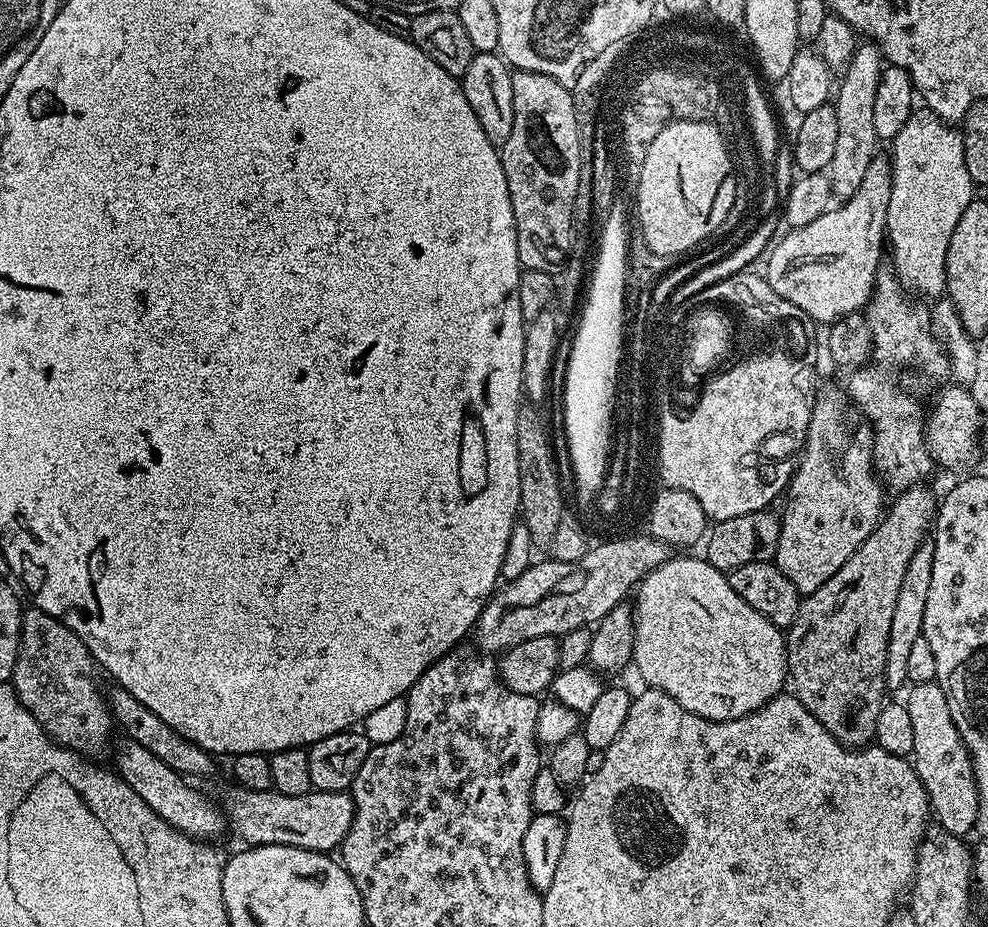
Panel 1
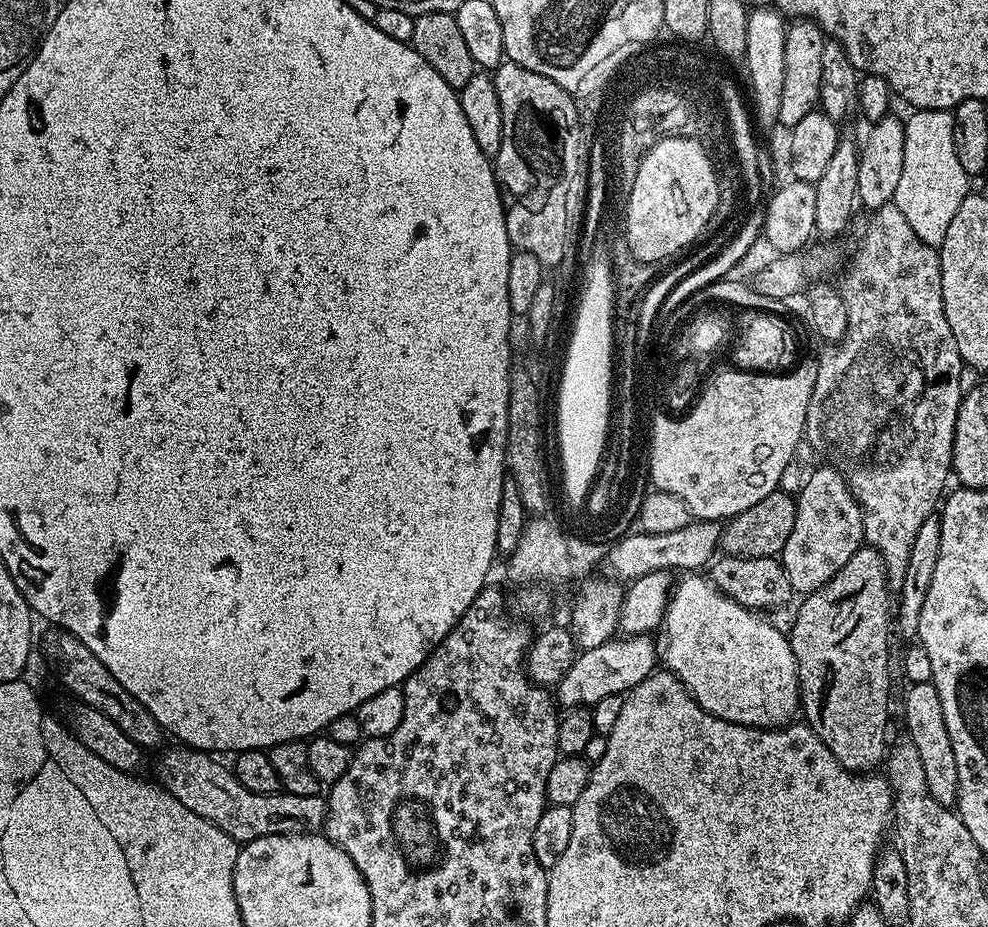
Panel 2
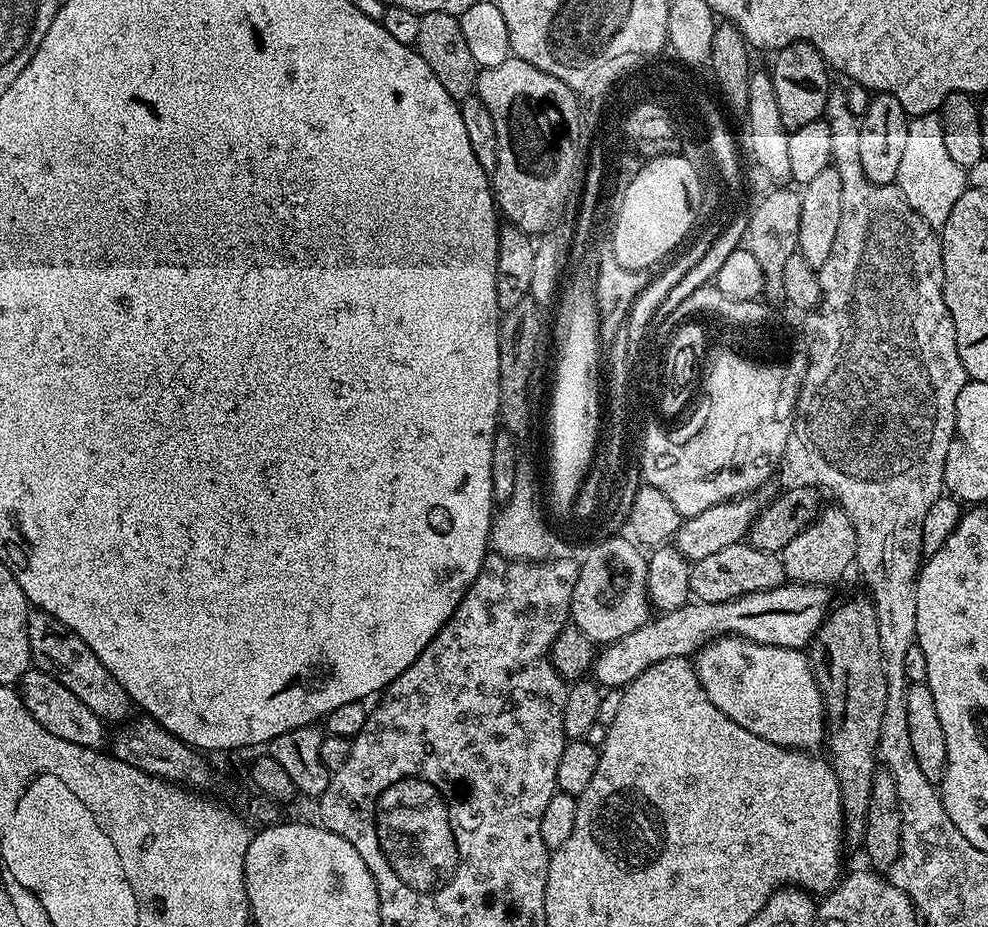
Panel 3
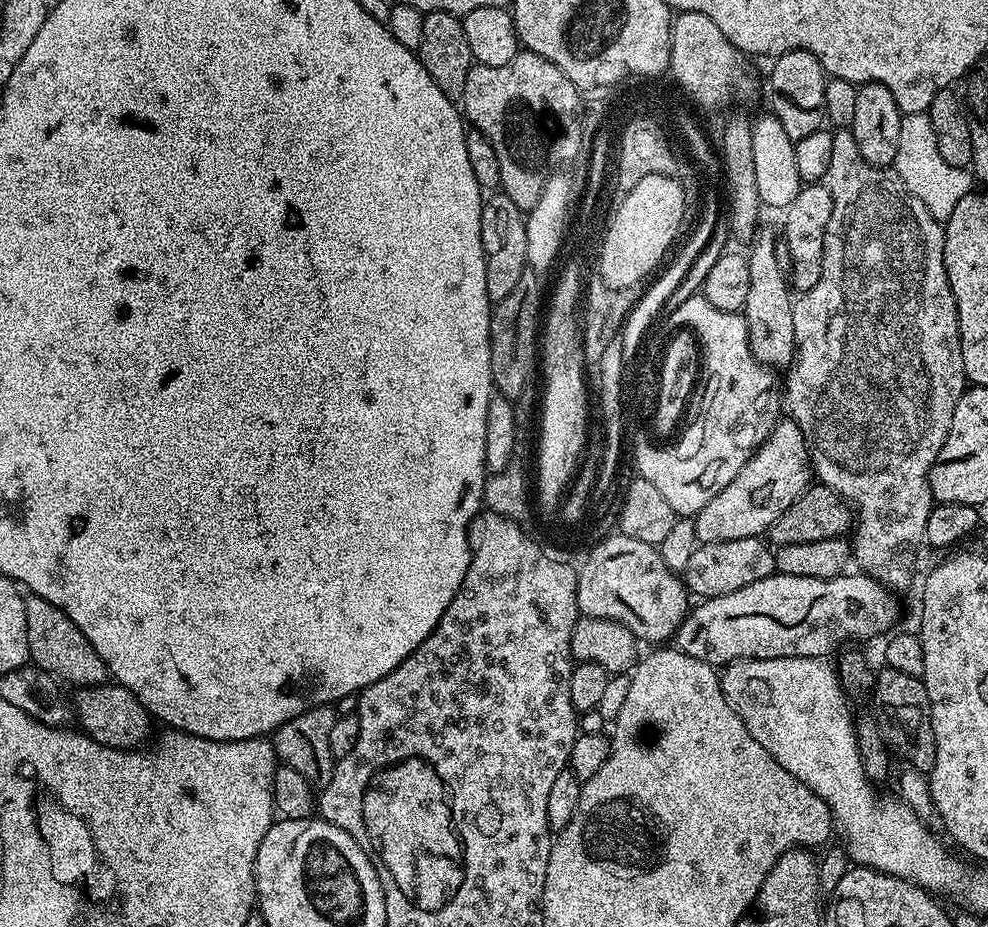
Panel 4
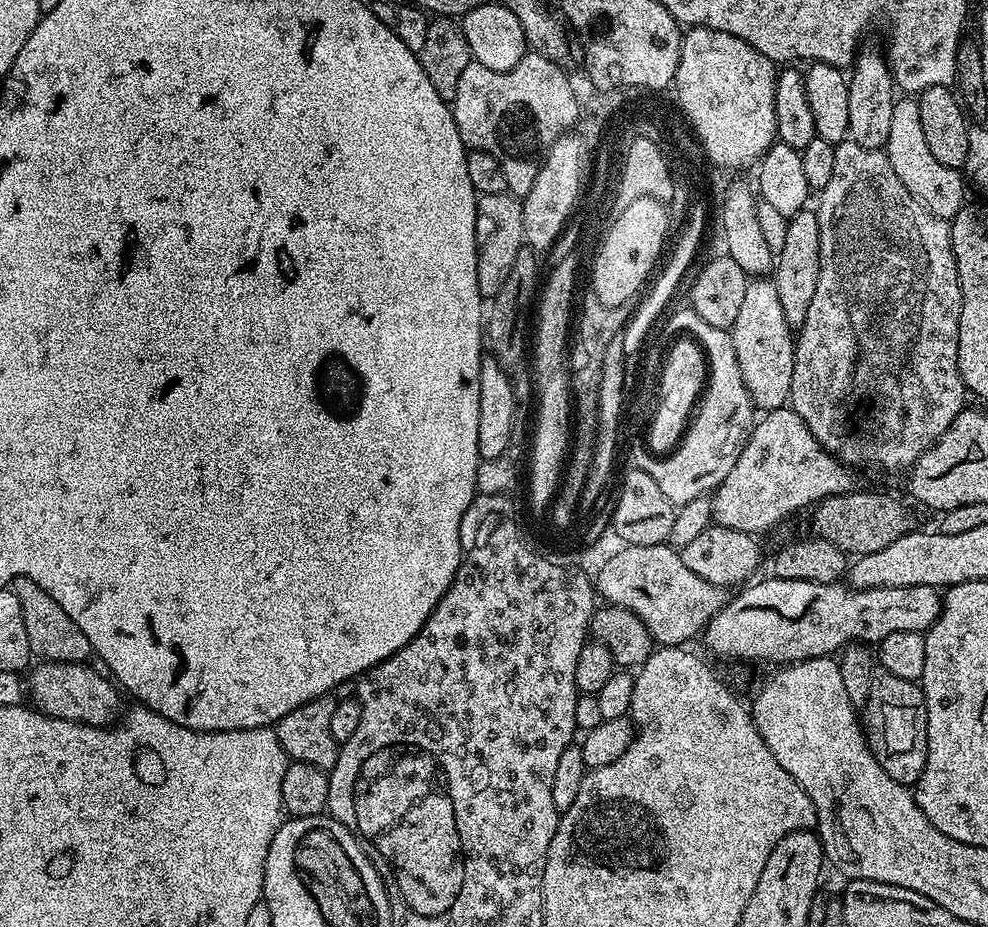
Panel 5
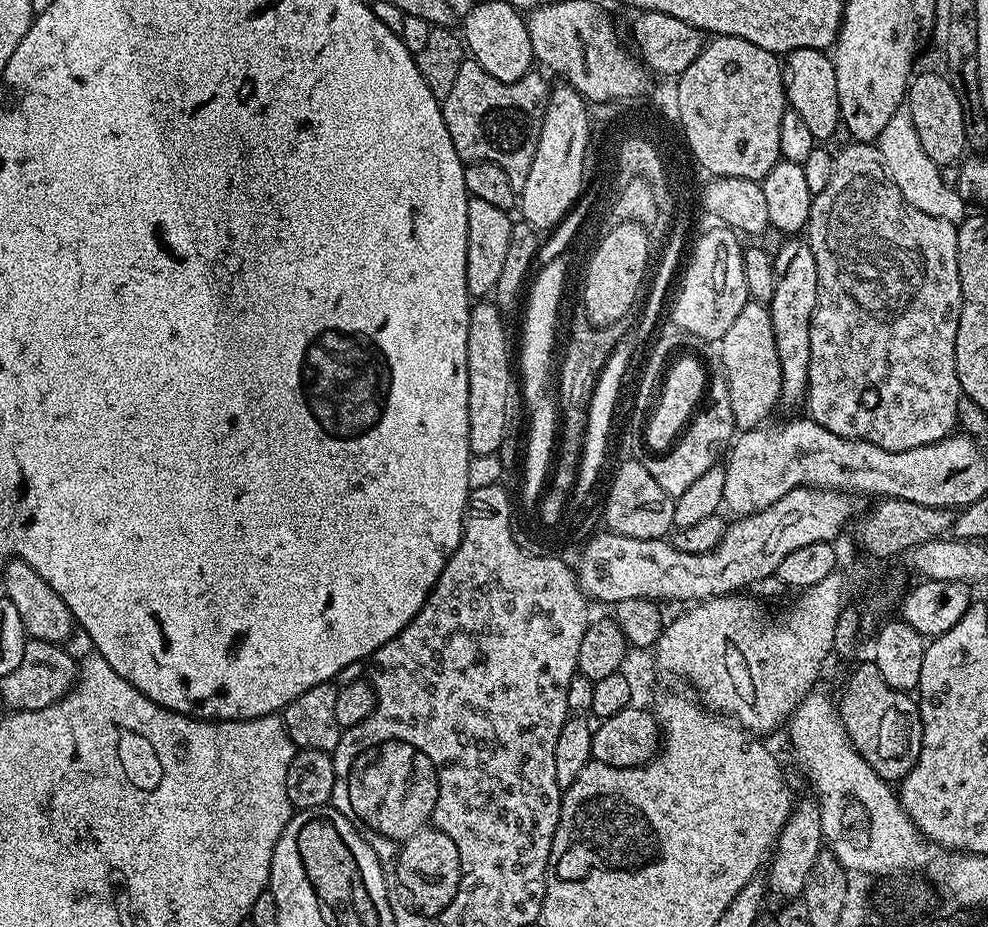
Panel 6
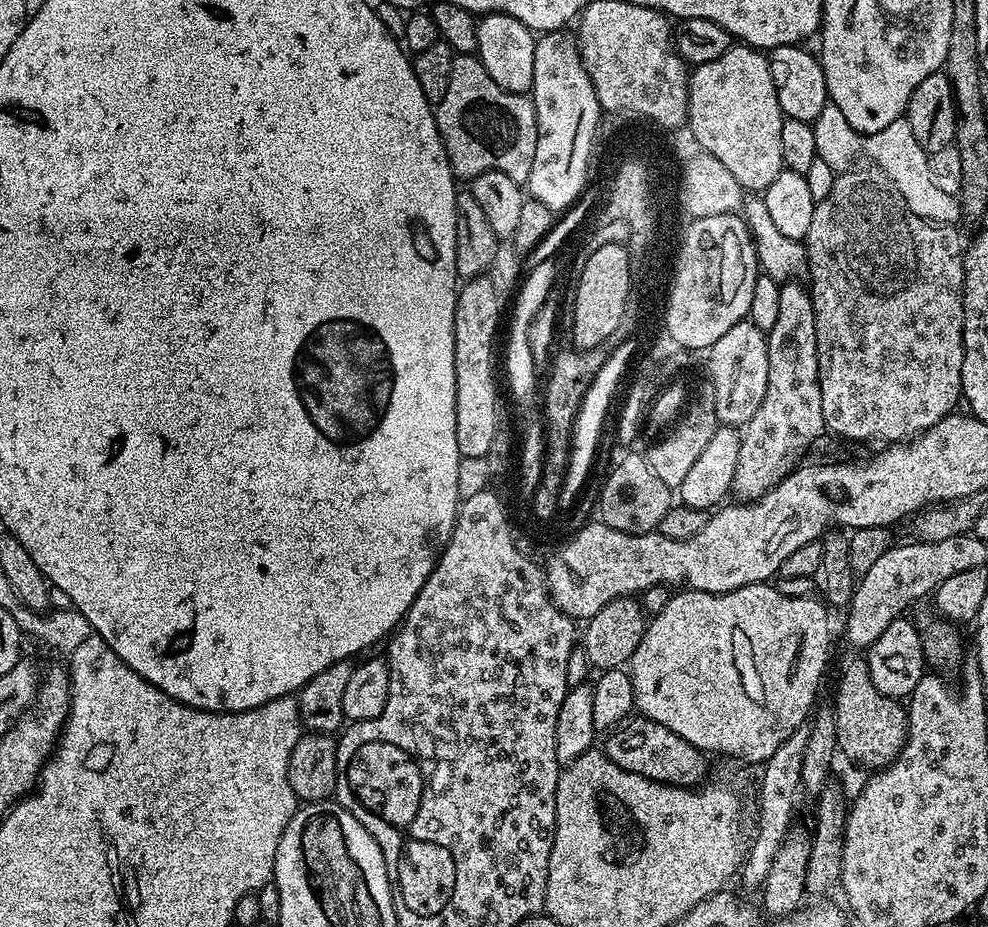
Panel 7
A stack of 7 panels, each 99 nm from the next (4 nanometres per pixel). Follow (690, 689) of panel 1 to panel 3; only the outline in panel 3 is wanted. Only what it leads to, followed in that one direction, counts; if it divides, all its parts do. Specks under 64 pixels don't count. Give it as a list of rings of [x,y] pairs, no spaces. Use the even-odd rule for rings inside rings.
[[[725,636],[704,645],[694,660],[696,677],[702,682],[710,702],[722,710],[742,730],[750,730],[750,734],[758,734],[766,742],[772,742],[783,748],[797,750],[816,750],[823,745],[825,735],[824,702],[820,696],[819,684],[815,680],[809,657],[798,648],[779,648],[755,644],[749,640],[741,640],[738,636]]]

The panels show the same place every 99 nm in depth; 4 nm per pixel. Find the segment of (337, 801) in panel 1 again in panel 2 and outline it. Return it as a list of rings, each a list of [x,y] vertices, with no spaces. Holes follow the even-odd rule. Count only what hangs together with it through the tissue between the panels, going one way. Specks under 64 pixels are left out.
[[[175,747],[169,752],[159,753],[161,756],[156,764],[155,777],[159,787],[178,798],[186,810],[194,810],[194,814],[214,822],[214,826],[230,834],[230,838],[237,842],[299,832],[316,834],[323,829],[324,821],[328,818],[328,806],[323,795],[303,796],[283,790],[274,794],[254,794],[246,790],[242,782],[238,782],[227,763],[219,764],[215,755],[202,752],[199,748]]]

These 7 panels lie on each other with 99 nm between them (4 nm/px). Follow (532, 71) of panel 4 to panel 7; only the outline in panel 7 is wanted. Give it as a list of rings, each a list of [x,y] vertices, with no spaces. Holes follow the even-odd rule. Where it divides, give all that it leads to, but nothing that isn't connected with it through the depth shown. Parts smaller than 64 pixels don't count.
[[[456,54],[453,55],[450,66],[450,86],[446,89],[442,102],[435,105],[434,111],[438,134],[444,143],[452,172],[457,178],[471,182],[478,174],[486,174],[486,170],[498,170],[502,174],[510,174],[514,182],[527,185],[530,166],[534,166],[534,146],[538,146],[538,122],[531,95],[502,90],[502,86],[498,86],[494,78],[490,78],[479,56]]]

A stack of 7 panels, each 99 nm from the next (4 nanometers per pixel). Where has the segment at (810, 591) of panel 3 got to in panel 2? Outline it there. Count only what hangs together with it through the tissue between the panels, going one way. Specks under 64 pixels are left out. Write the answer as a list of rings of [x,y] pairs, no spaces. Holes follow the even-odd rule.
[[[651,635],[624,636],[607,640],[602,646],[583,649],[554,688],[554,699],[561,709],[582,708],[600,704],[611,696],[623,697],[638,682],[658,668],[658,644]]]

